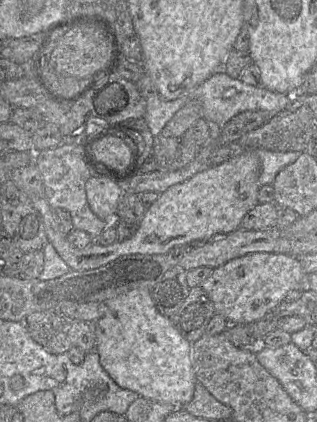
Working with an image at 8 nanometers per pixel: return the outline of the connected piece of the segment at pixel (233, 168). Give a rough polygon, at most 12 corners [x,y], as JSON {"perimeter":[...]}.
{"perimeter":[[245,149],[159,194],[132,237],[74,247],[29,197],[71,270],[165,254],[238,230],[259,204]]}

